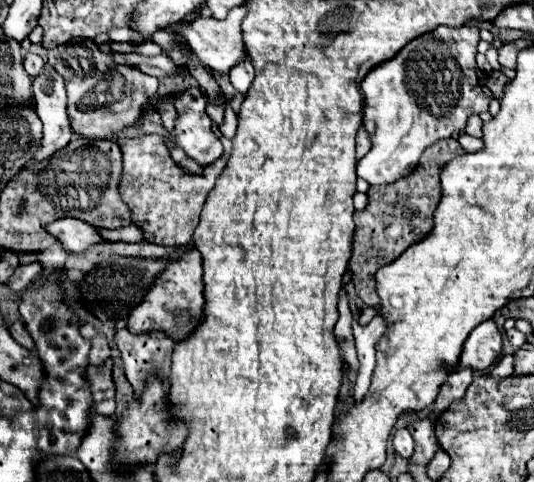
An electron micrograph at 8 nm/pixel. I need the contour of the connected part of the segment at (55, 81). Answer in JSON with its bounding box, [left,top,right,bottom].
[32,66,74,160]

